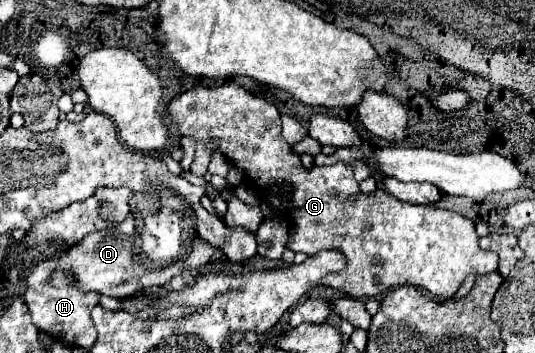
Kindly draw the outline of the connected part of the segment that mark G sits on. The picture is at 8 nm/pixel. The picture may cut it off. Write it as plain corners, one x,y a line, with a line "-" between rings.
224,84
218,88
192,88
180,96
176,96
168,106
170,116
180,128
182,136
192,136
198,140
198,152
194,158
194,164
190,166
190,172
194,176
204,176
208,170
212,144
210,140
218,140
220,152
230,158
240,170
244,170
246,182
264,196
264,190
270,190
274,186
288,184
294,190
294,196
290,200
292,210
292,240
286,244
294,252
304,252
308,256
314,256
320,250
342,250
346,254
348,266
346,270
338,274
328,274
322,284
342,290
350,296
378,296
384,294
396,286
420,286
426,288
430,294
440,298
452,298
460,286
464,284
468,274
484,276
488,272
496,272
498,256
492,250
482,250
478,244
478,234
474,228
474,222
462,214
432,208
432,206
416,206
408,202
396,200
392,194
384,190
376,190
372,194
364,194
358,188
358,182
354,180
352,168
348,164
332,164
332,166
312,166
312,170
306,170
300,162
300,156
296,156
290,148
290,144
282,138
282,124
280,124
280,112
274,104
270,104
264,98
252,96
244,88
236,84

